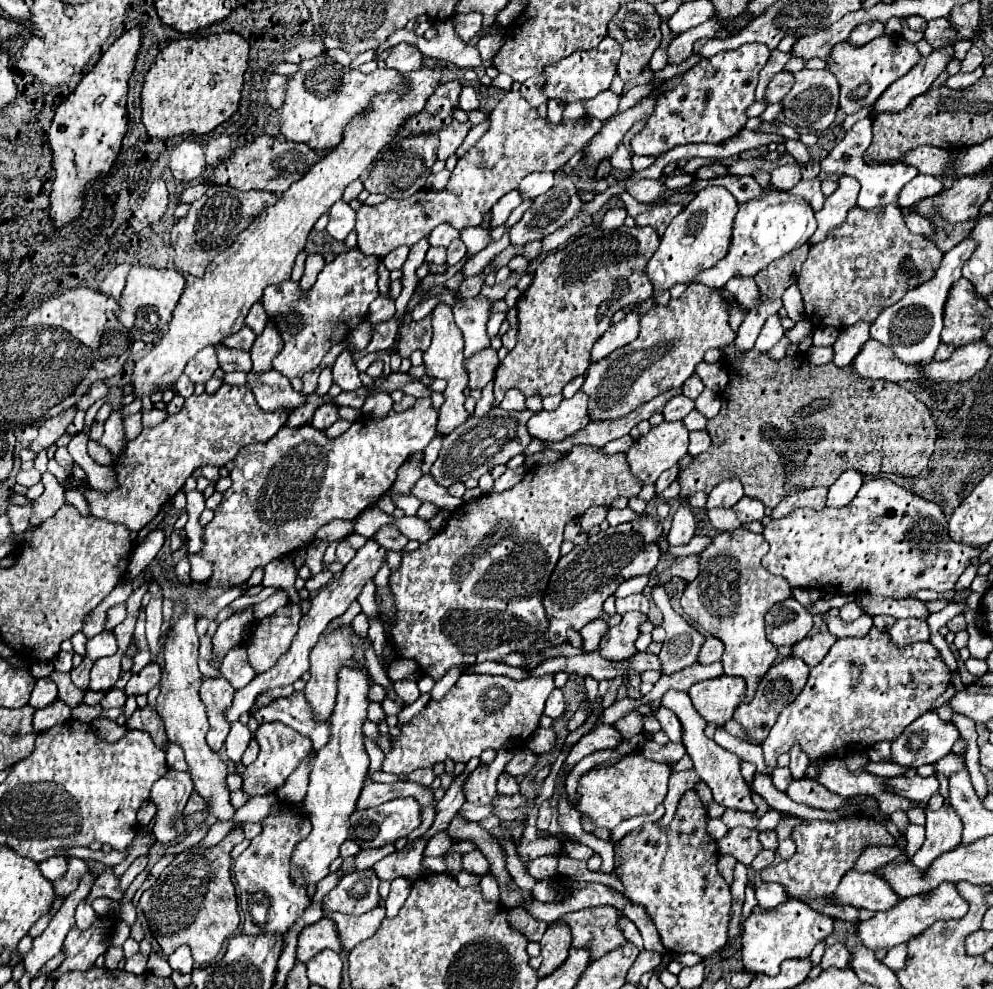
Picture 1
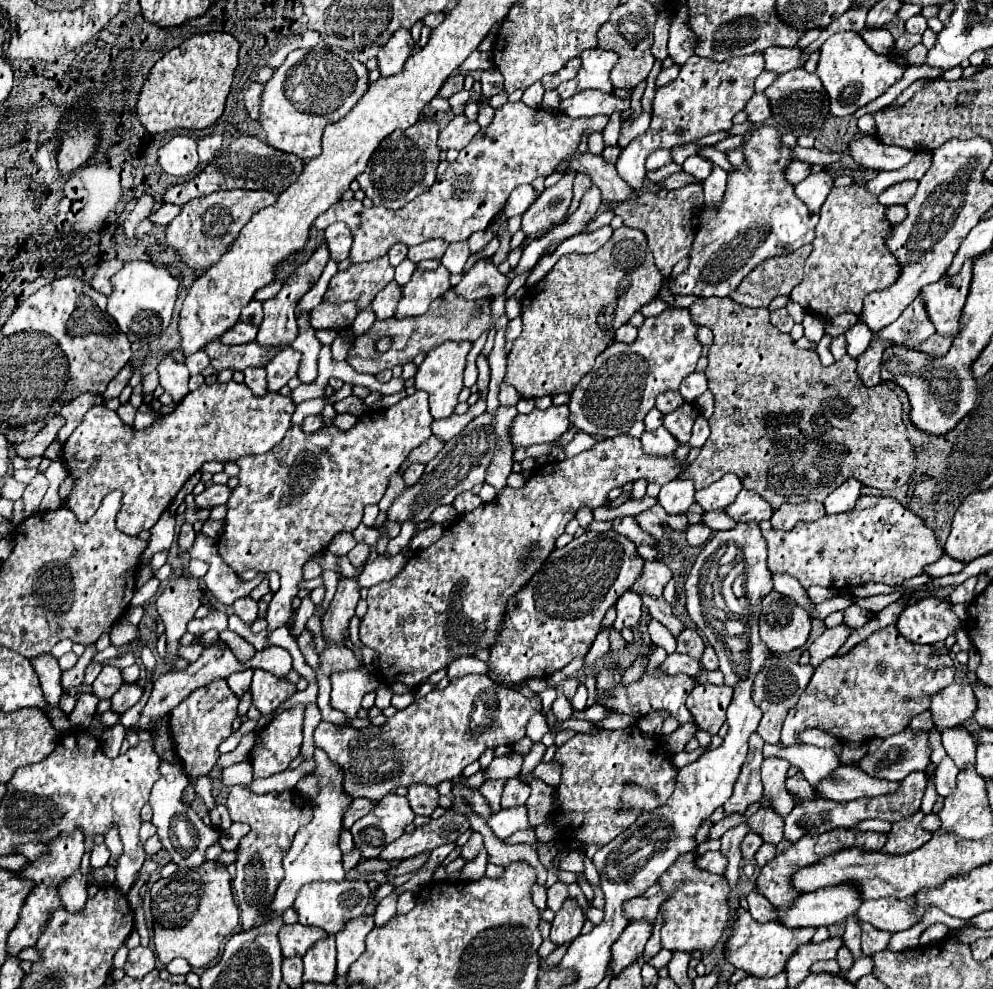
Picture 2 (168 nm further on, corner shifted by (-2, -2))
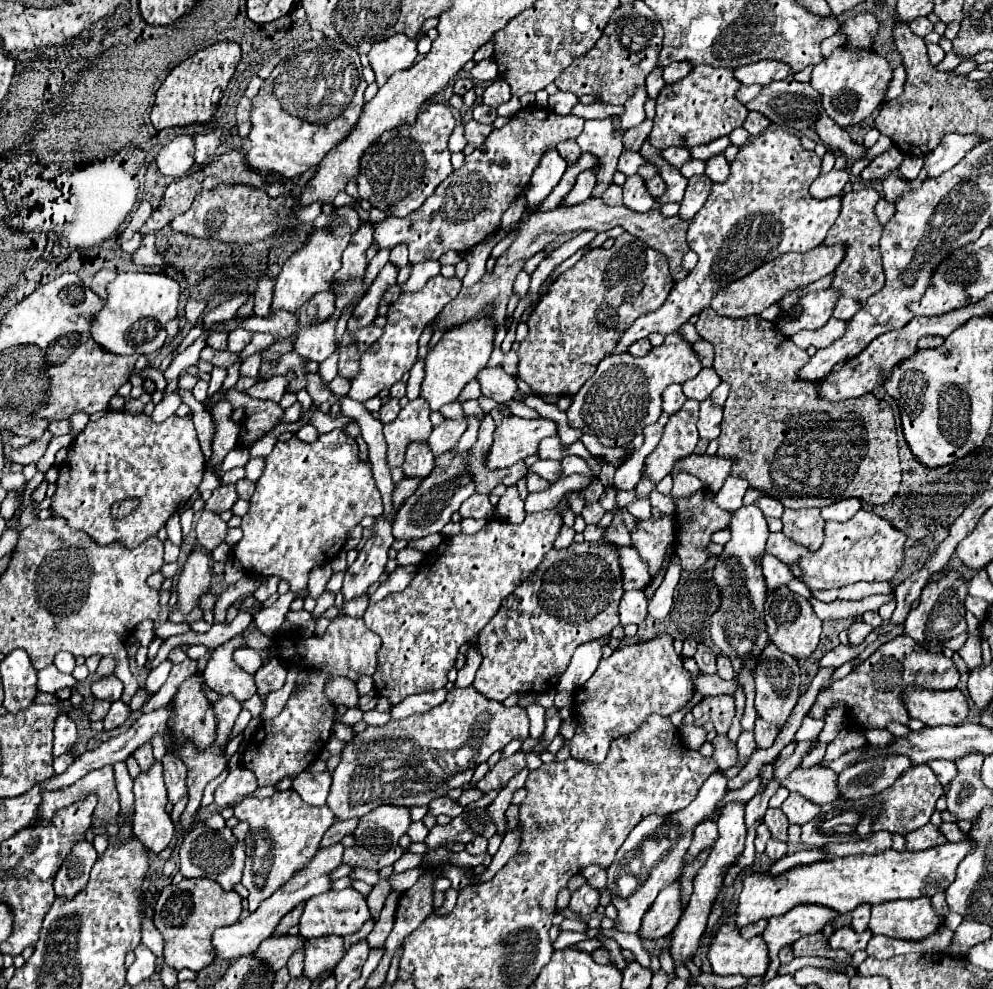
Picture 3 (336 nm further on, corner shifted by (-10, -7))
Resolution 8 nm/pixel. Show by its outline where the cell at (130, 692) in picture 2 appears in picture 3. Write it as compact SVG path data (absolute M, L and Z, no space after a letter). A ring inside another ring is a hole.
M115 701L115 703L111 705L111 709L109 709L109 713L107 713L105 719L103 719L103 729L109 731L109 729L115 729L115 727L123 725L123 723L127 721L129 713L131 713L129 705L125 705L123 701Z

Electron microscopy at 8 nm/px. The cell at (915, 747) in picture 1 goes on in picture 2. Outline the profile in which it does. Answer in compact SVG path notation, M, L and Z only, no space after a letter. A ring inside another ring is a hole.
M905 728L903 732L883 740L875 754L859 760L859 768L869 776L901 782L911 772L927 770L931 764L931 732Z

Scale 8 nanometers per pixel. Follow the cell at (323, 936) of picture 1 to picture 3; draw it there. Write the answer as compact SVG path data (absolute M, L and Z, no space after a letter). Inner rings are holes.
M281 935L281 937L269 937L265 939L259 949L255 951L253 957L259 957L269 969L279 971L281 967L287 965L287 959L297 947L303 947L305 939L301 935L291 937L291 935Z

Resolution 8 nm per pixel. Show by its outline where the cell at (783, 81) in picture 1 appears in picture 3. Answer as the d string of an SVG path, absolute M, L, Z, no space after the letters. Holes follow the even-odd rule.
M749 113L743 127L749 131L749 135L759 135L769 127L769 119L765 119L761 113Z

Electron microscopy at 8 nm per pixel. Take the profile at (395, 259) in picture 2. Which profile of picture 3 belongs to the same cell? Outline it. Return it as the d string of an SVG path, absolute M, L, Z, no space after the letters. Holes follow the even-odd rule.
M401 243L401 245L391 249L391 263L397 265L397 267L405 267L409 263L407 261L407 247L405 247L405 243Z

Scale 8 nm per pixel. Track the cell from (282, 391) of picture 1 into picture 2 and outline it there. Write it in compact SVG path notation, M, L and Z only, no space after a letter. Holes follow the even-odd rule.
M247 368L243 374L245 374L245 384L251 388L255 396L265 396L269 392L263 368Z

